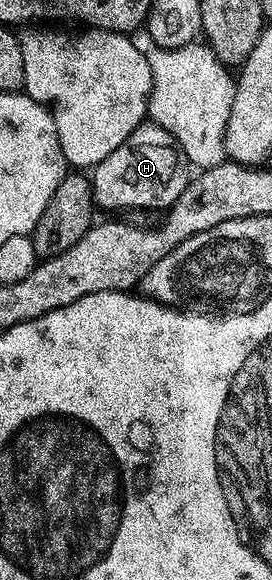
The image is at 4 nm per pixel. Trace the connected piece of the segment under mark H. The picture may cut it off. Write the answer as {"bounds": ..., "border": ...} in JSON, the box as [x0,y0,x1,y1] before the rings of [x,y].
{"bounds":[90,123,190,210],"border":[[[145,123],[90,173],[92,199],[104,209],[167,210],[190,180],[190,166],[180,144],[162,127]]]}

